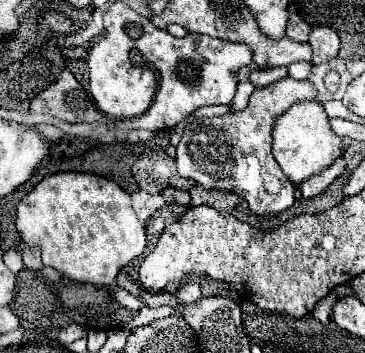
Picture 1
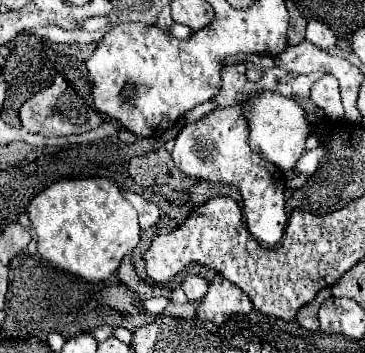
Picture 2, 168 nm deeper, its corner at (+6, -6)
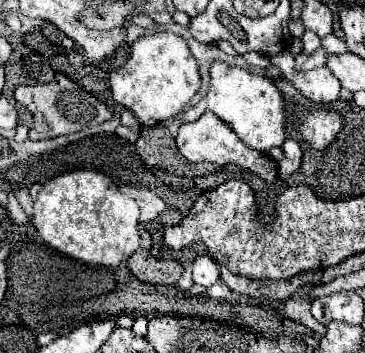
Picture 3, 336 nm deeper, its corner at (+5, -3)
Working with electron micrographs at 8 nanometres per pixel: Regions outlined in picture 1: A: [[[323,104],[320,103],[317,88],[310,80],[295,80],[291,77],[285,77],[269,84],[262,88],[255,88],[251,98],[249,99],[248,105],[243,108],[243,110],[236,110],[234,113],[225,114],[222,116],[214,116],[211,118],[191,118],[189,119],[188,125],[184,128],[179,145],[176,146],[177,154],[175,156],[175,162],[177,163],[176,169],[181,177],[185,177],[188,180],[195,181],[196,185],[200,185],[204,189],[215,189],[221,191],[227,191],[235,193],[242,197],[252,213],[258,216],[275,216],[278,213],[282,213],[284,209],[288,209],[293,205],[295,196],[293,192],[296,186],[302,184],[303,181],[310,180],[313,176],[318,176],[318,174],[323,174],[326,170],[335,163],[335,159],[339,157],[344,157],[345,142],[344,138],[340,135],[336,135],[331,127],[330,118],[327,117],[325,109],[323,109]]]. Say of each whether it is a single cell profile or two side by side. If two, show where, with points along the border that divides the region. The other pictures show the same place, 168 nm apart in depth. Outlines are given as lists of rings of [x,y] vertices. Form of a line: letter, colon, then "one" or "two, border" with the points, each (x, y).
A: two, border (319, 102), (295, 102), (272, 128), (272, 156), (295, 186)

